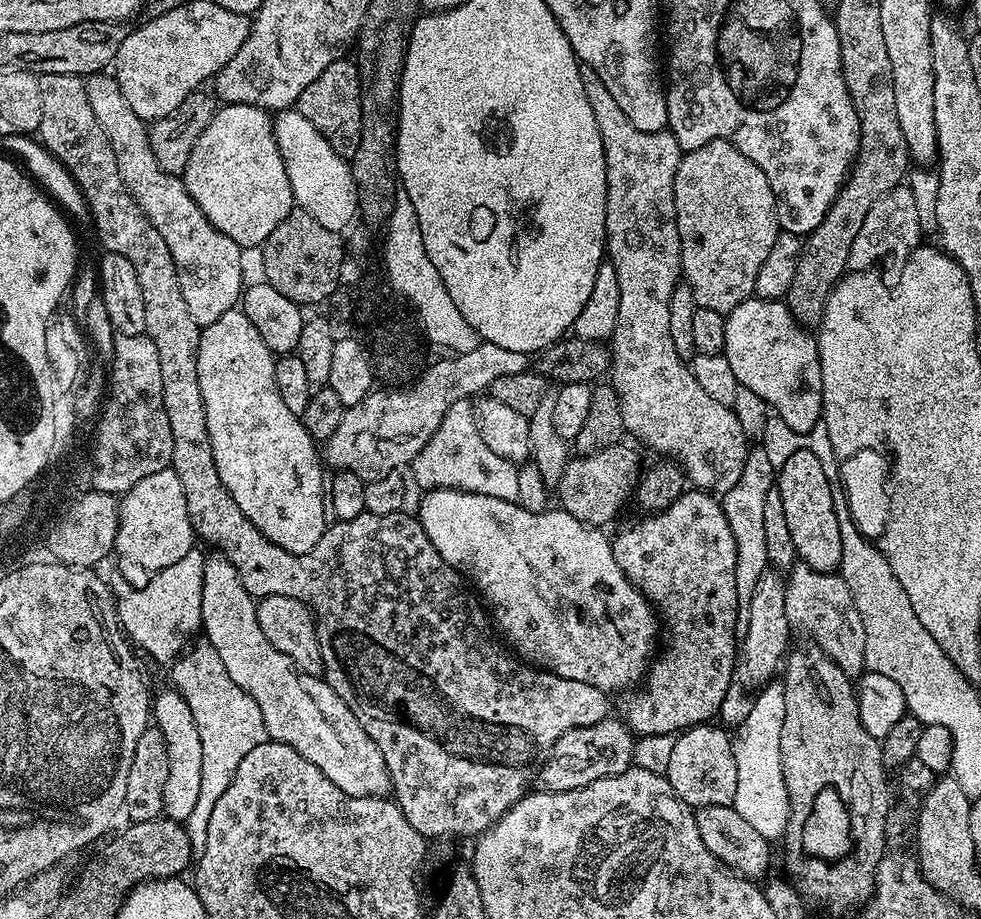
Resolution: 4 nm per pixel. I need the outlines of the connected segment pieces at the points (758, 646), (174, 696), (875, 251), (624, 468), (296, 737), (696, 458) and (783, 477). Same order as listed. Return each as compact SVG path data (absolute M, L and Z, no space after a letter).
M767 570L760 576L752 597L746 600L746 630L738 644L738 656L742 661L742 672L745 672L756 686L763 685L785 663L790 651L788 639L794 636L790 622L786 618L786 580L779 571Z
M168 686L165 692L155 693L150 704L150 716L154 726L166 742L166 759L170 762L170 774L166 777L166 790L162 793L163 815L169 820L186 822L198 802L198 789L204 781L202 766L202 738L198 738L198 722L186 706L186 698L175 687Z
M897 186L870 206L870 211L866 213L866 219L862 222L862 227L858 230L858 235L854 238L854 246L850 246L850 258L848 268L852 270L868 270L879 260L888 259L896 270L904 267L908 261L910 253L921 243L922 233L918 222L918 205L914 200L911 188L907 186Z
M621 442L611 444L602 450L598 450L589 456L577 455L575 458L569 459L566 470L562 470L562 478L560 483L555 487L556 492L560 495L558 500L559 507L569 512L574 518L578 518L578 522L588 524L591 528L600 528L608 524L620 512L620 507L624 503L629 503L630 497L633 495L636 481L642 475L642 467L640 468L640 460L636 457L636 452L632 448L627 448L627 443Z
M212 554L205 559L200 619L203 635L208 635L206 643L214 646L218 658L222 658L226 674L258 702L269 737L298 750L306 762L314 762L338 790L351 796L387 797L392 779L374 738L366 734L362 722L354 718L350 706L334 694L327 680L300 671L282 650L270 646L266 634L262 634L262 626L258 626L256 605L246 586L242 586L238 570L225 556Z
M580 65L580 77L582 78L582 86L586 90L586 102L590 102L590 110L594 110L594 122L598 122L598 134L602 134L604 157L606 158L606 186L608 187L606 190L606 234L608 235L606 260L607 263L614 266L614 270L618 274L618 322L614 326L614 334L610 341L610 383L612 389L618 394L624 431L629 437L631 435L637 436L646 447L660 452L656 454L659 454L661 457L671 458L677 464L681 464L684 468L685 477L691 483L693 480L696 483L693 485L697 489L719 490L723 493L726 490L730 490L730 486L734 486L734 482L738 482L738 478L742 474L742 466L746 466L750 441L744 437L744 428L740 425L739 418L732 413L734 412L733 409L723 405L721 402L716 402L698 384L698 379L692 373L691 367L686 363L685 357L680 356L678 350L674 350L674 338L670 338L670 306L668 303L670 302L670 294L674 294L676 285L681 283L682 280L680 270L680 239L678 238L676 211L674 210L674 174L680 165L680 157L682 155L680 147L674 138L674 134L670 131L647 132L646 130L638 130L638 126L634 126L634 122L630 122L630 118L626 118L626 114L622 114L618 102L614 102L614 98L610 98L610 90L606 90L606 86L602 86L602 78L598 78L598 74L590 66Z
M805 447L787 453L784 465L778 469L778 487L797 557L814 570L836 572L842 558L842 530L838 530L832 483L826 478L826 470L822 470L822 462L818 462L818 457Z

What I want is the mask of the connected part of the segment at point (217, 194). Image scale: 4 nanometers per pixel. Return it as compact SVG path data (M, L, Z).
M249 104L217 107L210 126L206 126L206 130L202 130L202 138L194 142L190 162L186 162L182 177L190 198L198 202L198 210L202 210L202 214L206 214L208 221L226 234L226 238L234 238L234 242L238 242L244 250L262 245L271 231L294 209L290 178L286 178L286 166L278 150L273 123L273 117L266 108Z

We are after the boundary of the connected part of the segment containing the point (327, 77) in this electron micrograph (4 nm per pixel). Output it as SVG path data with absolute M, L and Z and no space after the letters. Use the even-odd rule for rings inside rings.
M351 59L330 62L306 90L302 90L298 101L298 111L310 118L314 126L334 146L334 150L345 158L350 158L358 150L358 138L362 138L362 106L360 105L360 70Z

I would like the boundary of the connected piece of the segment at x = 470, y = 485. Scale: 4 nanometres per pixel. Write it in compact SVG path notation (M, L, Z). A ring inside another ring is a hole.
M459 400L450 406L446 418L442 418L438 430L434 430L430 442L426 442L410 465L410 473L416 479L417 486L423 490L458 488L461 492L515 501L518 498L517 469L513 461L494 454L494 450L486 446L476 426L473 405L468 400Z

